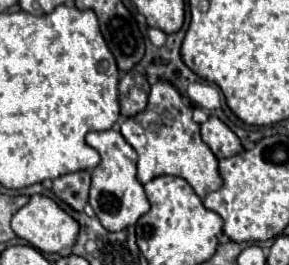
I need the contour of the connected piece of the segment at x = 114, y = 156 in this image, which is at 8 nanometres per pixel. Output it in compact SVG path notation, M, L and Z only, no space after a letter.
M114 129L92 131L86 135L86 143L94 147L102 157L98 167L92 171L92 187L90 187L90 205L96 217L108 231L120 231L126 229L128 225L134 225L150 209L144 187L136 179L136 161L138 161L136 151L122 137L122 133Z

